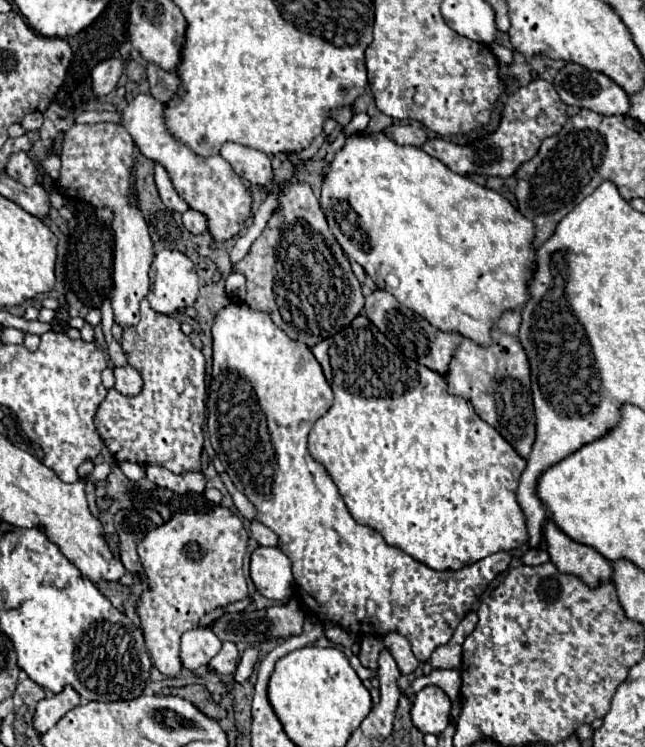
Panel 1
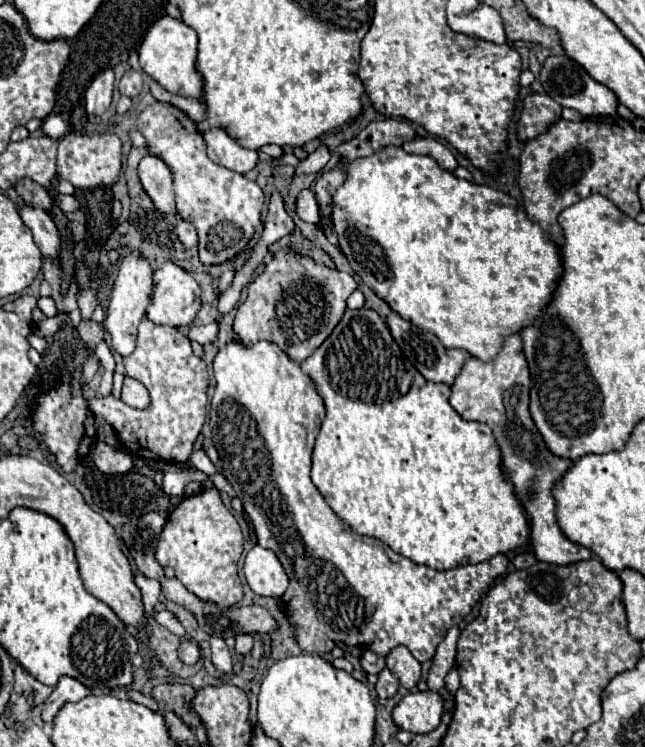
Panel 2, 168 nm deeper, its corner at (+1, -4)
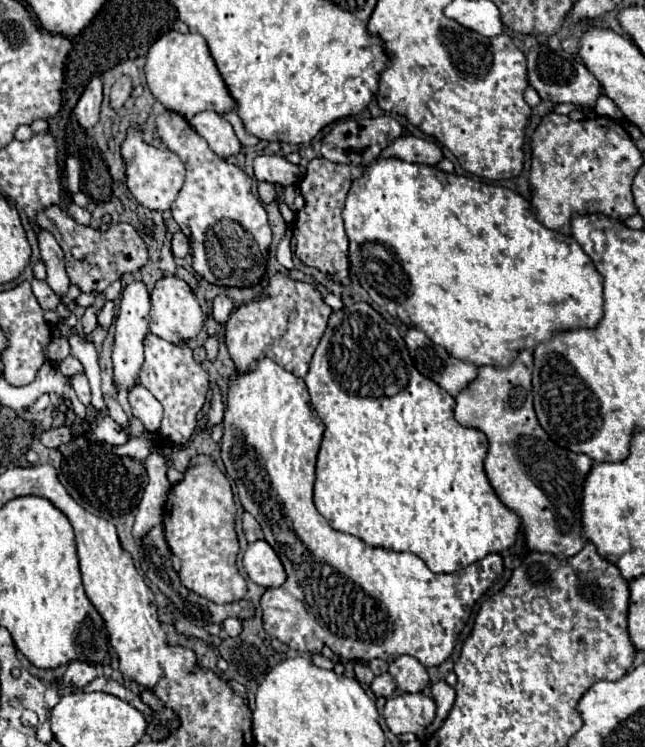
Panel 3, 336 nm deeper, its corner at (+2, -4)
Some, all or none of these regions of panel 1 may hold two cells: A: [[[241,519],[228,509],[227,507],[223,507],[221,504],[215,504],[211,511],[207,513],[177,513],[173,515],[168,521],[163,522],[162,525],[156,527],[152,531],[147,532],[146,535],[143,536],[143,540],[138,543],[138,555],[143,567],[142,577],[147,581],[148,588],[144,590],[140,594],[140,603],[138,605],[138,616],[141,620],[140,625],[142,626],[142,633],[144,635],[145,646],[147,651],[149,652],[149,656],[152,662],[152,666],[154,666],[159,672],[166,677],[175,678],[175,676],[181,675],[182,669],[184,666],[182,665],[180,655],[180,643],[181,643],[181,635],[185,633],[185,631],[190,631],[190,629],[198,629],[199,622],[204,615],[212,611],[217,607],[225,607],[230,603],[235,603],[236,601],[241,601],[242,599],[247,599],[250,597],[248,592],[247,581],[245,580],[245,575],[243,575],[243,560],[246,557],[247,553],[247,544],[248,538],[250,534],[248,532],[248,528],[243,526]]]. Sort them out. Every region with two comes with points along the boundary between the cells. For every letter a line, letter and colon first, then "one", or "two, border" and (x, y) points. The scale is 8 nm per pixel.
A: one

